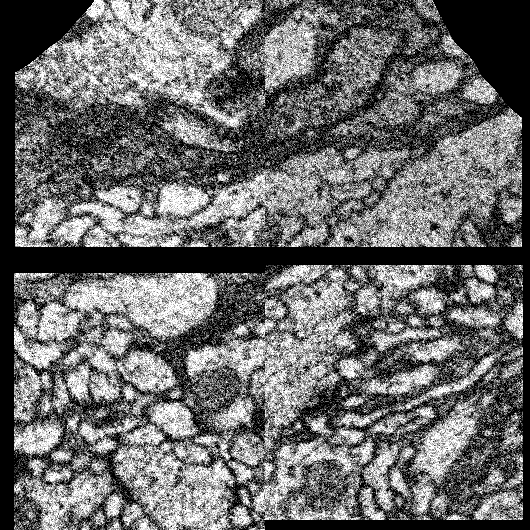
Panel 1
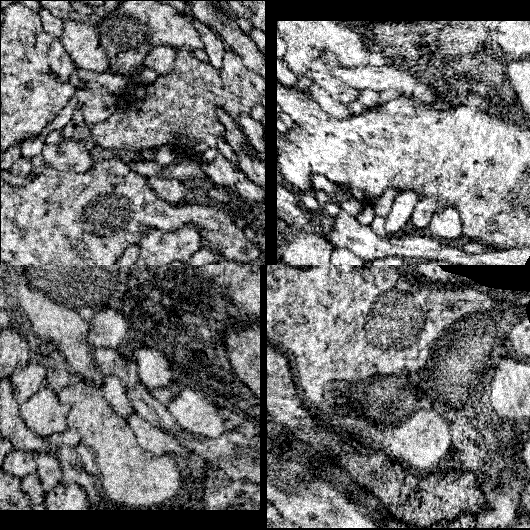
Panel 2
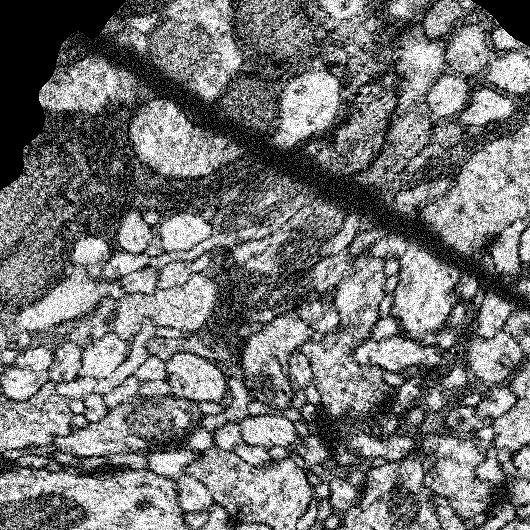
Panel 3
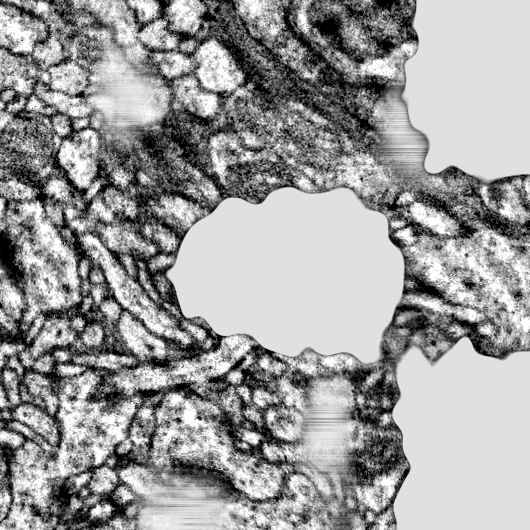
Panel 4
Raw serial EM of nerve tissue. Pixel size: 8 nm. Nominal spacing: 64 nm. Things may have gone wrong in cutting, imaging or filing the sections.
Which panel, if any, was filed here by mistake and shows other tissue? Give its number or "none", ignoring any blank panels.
none

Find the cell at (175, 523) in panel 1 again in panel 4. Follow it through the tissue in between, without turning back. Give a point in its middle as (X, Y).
(37, 257)

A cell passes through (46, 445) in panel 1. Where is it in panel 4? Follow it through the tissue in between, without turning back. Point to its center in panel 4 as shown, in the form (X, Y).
(23, 142)

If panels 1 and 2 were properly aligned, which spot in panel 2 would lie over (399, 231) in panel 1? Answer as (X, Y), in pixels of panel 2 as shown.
(347, 145)

